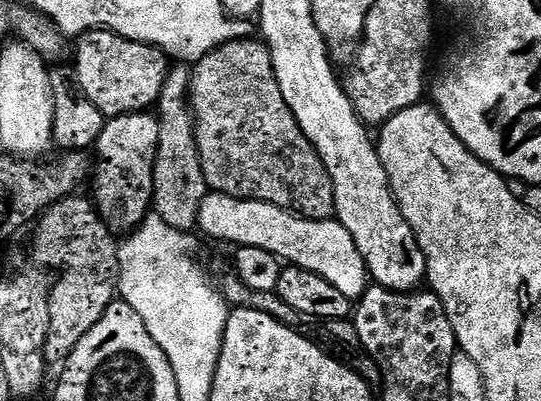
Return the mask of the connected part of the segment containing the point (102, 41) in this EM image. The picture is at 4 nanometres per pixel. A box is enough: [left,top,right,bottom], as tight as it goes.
[74,30,170,119]

